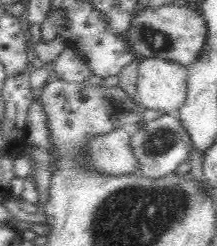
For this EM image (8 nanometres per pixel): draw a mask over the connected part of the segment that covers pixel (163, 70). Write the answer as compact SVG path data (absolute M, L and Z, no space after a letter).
M140 58L138 62L136 102L144 110L178 114L189 89L187 69L163 59Z

